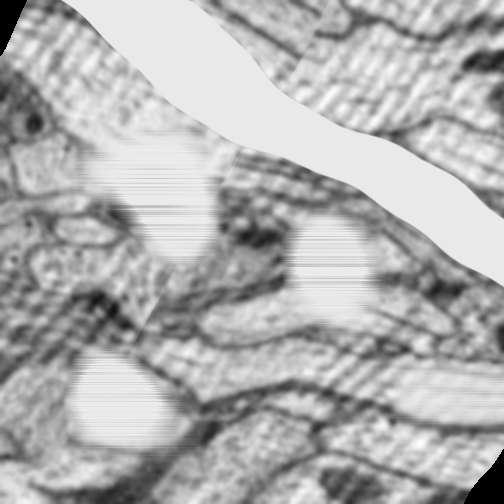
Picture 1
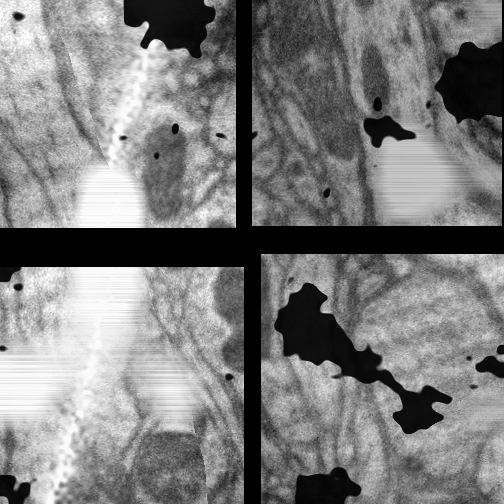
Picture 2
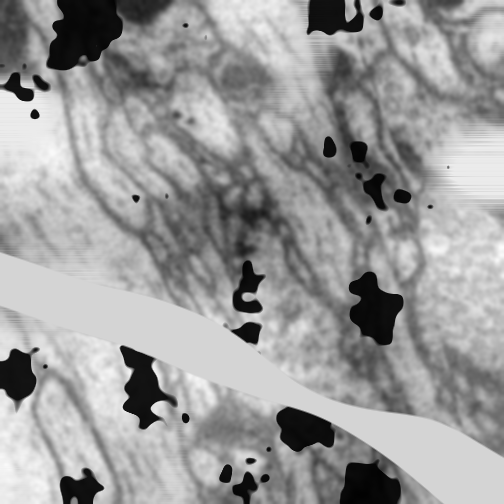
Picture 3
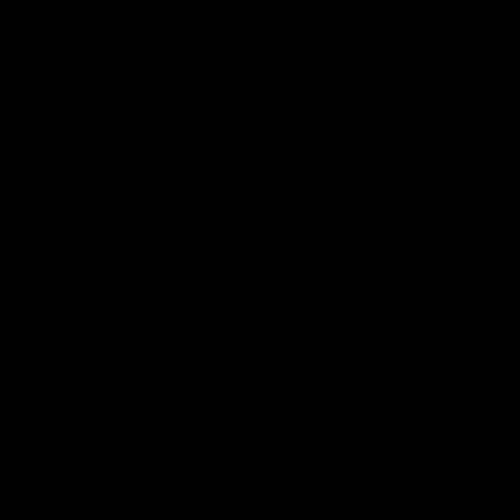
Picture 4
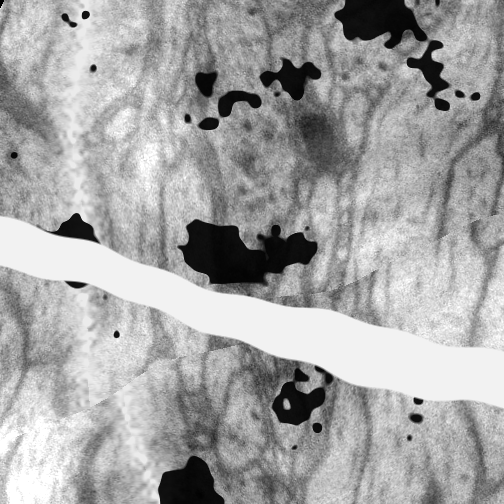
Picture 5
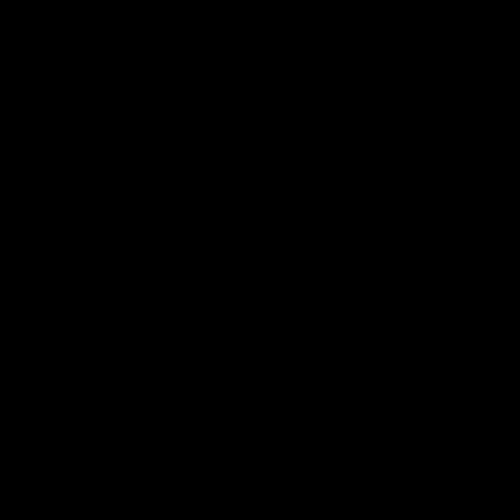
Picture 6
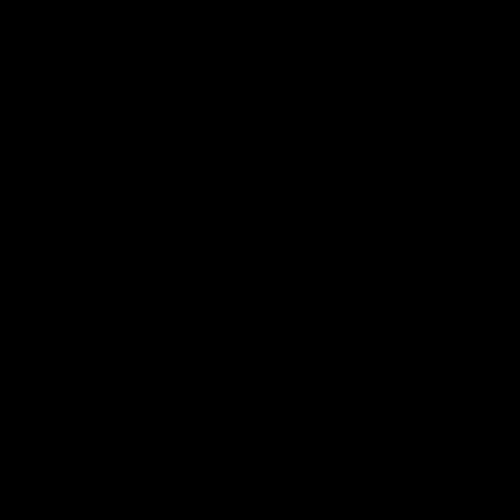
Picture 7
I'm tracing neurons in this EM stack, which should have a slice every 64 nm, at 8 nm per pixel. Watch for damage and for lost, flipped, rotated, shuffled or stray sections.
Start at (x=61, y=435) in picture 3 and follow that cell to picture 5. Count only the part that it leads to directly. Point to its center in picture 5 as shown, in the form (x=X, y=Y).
(x=478, y=172)

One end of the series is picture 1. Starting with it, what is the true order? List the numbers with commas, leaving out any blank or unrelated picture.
1, 5, 3, 2

